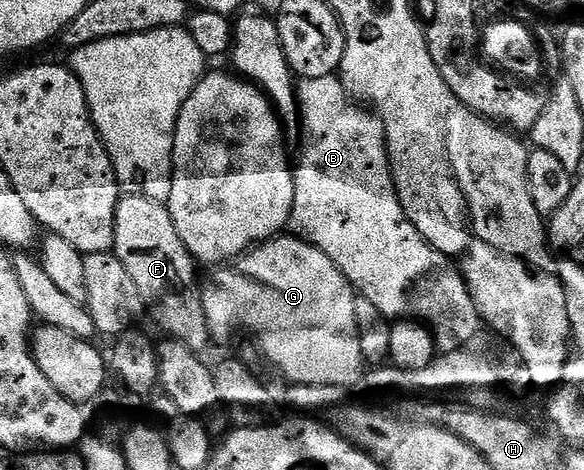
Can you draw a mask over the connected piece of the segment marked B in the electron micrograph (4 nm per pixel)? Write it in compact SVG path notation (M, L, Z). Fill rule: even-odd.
M337 75L323 79L302 80L297 85L297 105L299 108L299 130L301 129L301 162L296 162L293 171L295 203L291 207L288 232L292 236L298 237L300 241L311 243L311 247L319 247L319 251L323 251L323 255L327 255L327 259L331 259L331 263L335 263L335 267L339 267L339 271L354 290L360 296L371 299L371 303L375 303L375 307L379 307L379 311L384 317L387 319L416 319L428 325L433 330L433 336L441 353L461 349L468 340L482 332L481 316L471 299L465 276L457 268L453 258L443 255L438 249L431 247L431 243L427 243L427 239L423 239L423 235L419 235L415 223L411 223L411 219L407 219L405 209L399 203L399 195L393 182L393 168L389 166L389 144L385 142L385 124L382 123L381 118L372 108L354 100L348 89L345 88L341 77Z

